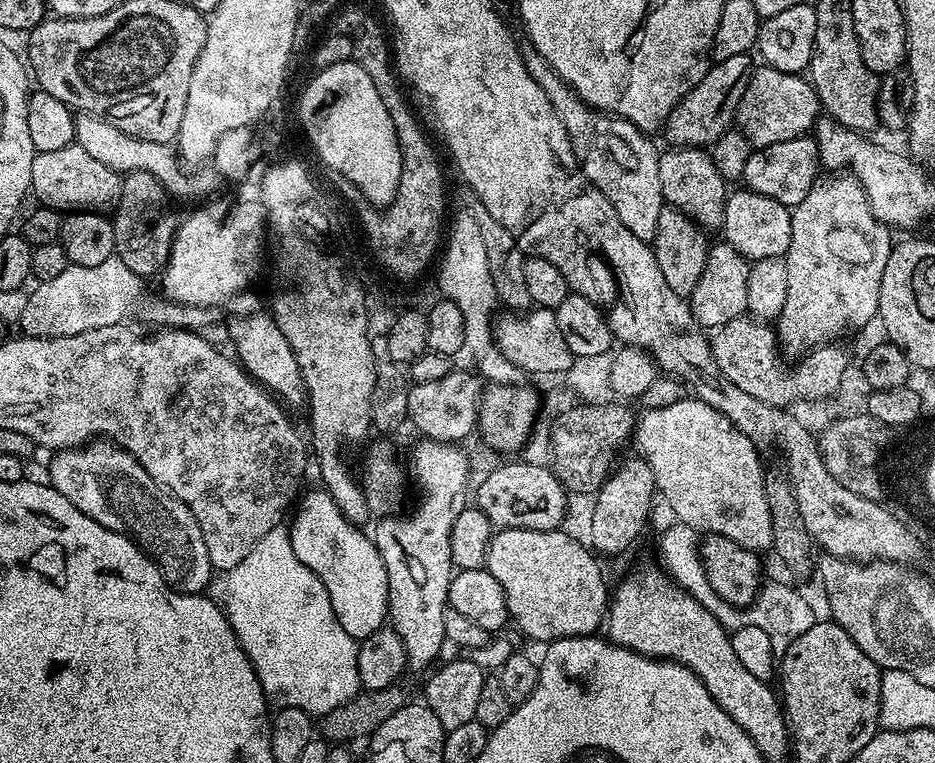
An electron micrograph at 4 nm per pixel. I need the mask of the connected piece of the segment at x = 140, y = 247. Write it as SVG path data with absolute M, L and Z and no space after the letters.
M129 172L123 177L120 198L114 205L116 216L111 217L116 243L115 255L120 256L122 262L138 276L155 277L164 271L170 258L178 220L177 217L172 217L172 208L168 203L168 191L154 174Z

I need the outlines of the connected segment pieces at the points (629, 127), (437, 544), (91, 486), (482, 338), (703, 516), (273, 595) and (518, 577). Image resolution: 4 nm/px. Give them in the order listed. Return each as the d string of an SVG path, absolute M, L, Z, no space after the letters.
M525 51L523 57L538 86L546 90L550 106L554 106L558 118L562 118L562 126L566 126L584 177L606 194L610 206L614 206L614 214L622 218L622 226L626 226L630 234L651 242L657 230L658 214L666 207L658 179L661 149L656 148L653 137L620 116L591 108L536 52Z
M427 438L417 439L406 460L406 472L420 491L416 516L388 514L374 531L376 549L382 554L388 575L388 615L390 626L406 646L408 668L424 668L437 663L436 655L446 648L444 609L448 587L454 575L450 554L450 534L454 518L470 500L468 456L463 447Z
M97 438L79 448L57 451L47 479L82 514L94 518L106 530L128 536L160 568L170 587L178 592L203 593L214 577L202 530L177 496L162 487L135 458L107 439Z
M464 210L464 213L453 222L452 229L449 232L447 229L446 247L443 252L444 261L440 264L440 288L444 292L441 293L443 299L452 300L454 306L458 306L458 310L462 314L466 326L464 348L472 351L472 356L476 359L477 369L475 368L475 371L488 382L521 383L520 368L514 366L514 362L510 362L510 358L506 358L506 354L500 352L496 347L496 339L492 337L492 322L498 308L498 297L494 290L494 282L490 278L490 262L486 262L482 230L478 226L478 222L474 222L471 211Z
M685 398L674 402L670 406L662 406L661 408L650 408L639 413L634 429L634 445L635 451L641 460L646 461L650 466L650 470L654 474L654 482L656 483L657 493L666 503L672 507L672 512L676 515L675 519L679 523L696 529L700 534L711 534L713 536L725 536L730 538L732 542L738 542L740 546L746 550L757 554L767 553L772 547L772 527L770 526L770 502L766 502L766 490L764 489L765 465L760 465L761 453L758 451L757 445L753 444L750 438L746 438L744 434L739 432L730 422L730 418L726 418L718 410L714 410L714 406L706 406L706 402L695 398Z
M287 527L275 528L270 530L270 534L266 534L266 538L258 538L254 550L250 550L250 554L246 554L246 558L242 558L242 562L227 573L226 580L228 580L228 597L222 600L222 607L230 626L236 631L236 637L242 650L248 655L248 661L252 663L258 674L258 682L262 686L265 697L273 705L280 708L297 708L313 718L319 718L350 702L361 693L362 689L358 678L358 654L356 653L358 642L354 638L350 638L350 634L346 634L346 630L342 630L342 626L338 626L338 618L334 618L334 606L330 606L330 594L326 594L326 586L322 586L322 582L316 577L314 570L302 566L302 562L298 560L298 554L294 554L294 546L290 546Z
M501 528L493 535L488 547L487 570L498 578L502 594L506 594L506 606L511 623L517 624L532 640L565 640L571 636L591 636L605 623L610 603L610 590L604 582L604 572L587 547L583 548L564 530L543 532L525 528Z

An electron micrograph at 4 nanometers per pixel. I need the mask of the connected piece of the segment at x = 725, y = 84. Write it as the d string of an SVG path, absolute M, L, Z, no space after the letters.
M743 52L709 67L702 82L698 82L698 86L694 86L680 99L664 123L662 132L668 135L669 145L711 146L722 133L733 127L738 102L742 102L742 94L746 94L746 86L754 71L752 58L749 53Z

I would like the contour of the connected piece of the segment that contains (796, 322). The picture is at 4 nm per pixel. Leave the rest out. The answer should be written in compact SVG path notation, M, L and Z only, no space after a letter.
M829 176L832 176L829 180L821 179L813 184L810 194L806 194L806 198L791 209L790 250L783 257L786 266L786 303L782 306L782 314L774 322L778 344L785 357L800 358L821 344L839 341L839 336L847 328L860 328L867 320L875 321L880 310L878 290L882 290L882 270L886 270L886 258L890 258L892 253L893 233L889 225L876 219L864 188L855 176Z

